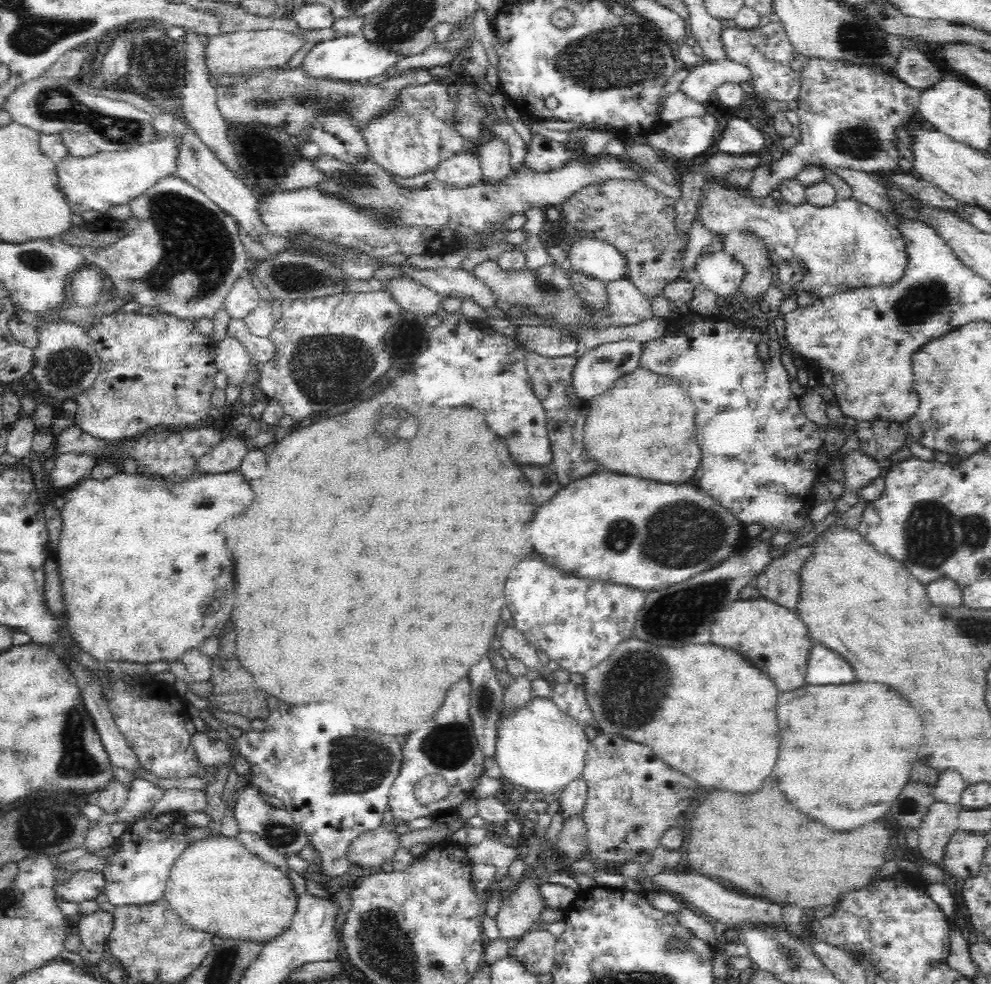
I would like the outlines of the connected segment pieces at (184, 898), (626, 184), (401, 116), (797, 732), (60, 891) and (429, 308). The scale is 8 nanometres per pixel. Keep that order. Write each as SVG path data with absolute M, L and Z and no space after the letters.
M210 834L208 837L197 840L193 842L193 844L188 845L180 853L180 856L176 858L168 873L164 897L168 902L170 902L171 907L176 911L176 913L180 915L180 918L184 920L184 923L196 930L203 930L223 939L258 939L266 944L269 940L272 940L275 936L278 936L288 928L297 907L297 898L295 895L296 894L294 893L293 886L288 876L286 873L280 871L276 865L273 863L266 863L264 859L248 851L248 849L244 847L244 844L240 843L236 837L226 837L222 834Z
M606 179L594 181L578 192L554 211L561 216L565 224L570 224L576 230L594 232L596 239L606 241L618 248L628 259L630 273L628 279L638 288L641 294L652 300L664 293L665 287L679 279L682 272L681 256L687 243L688 234L677 234L674 226L675 200L636 179Z
M430 82L426 85L416 85L416 86L406 86L406 88L400 90L400 103L393 109L392 112L380 116L380 118L374 118L362 132L362 136L367 142L367 147L369 150L369 158L374 161L376 166L380 167L381 170L387 172L392 177L398 178L414 178L418 174L426 174L428 172L433 172L433 170L443 161L449 159L451 156L457 155L463 152L464 143L463 140L451 129L449 126L449 115L452 114L453 102L449 99L451 96L451 82Z
M856 682L816 686L805 683L798 690L780 694L776 714L780 754L772 776L778 778L782 792L800 812L820 820L834 832L850 832L890 812L892 802L908 785L916 754L922 746L924 726L906 700L896 696L896 692L888 690L884 684Z
M79 870L72 873L68 882L55 882L52 886L57 901L82 902L95 900L104 893L104 876L95 870Z
M402 276L386 282L386 291L398 302L398 305L414 314L422 316L434 316L438 310L444 308L444 298L438 295L432 288Z

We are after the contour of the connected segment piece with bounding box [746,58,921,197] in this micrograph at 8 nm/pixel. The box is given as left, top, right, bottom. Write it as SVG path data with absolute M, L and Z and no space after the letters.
M812 58L804 64L801 75L800 94L798 94L797 113L800 117L800 140L788 153L777 154L767 165L760 165L754 171L752 182L746 190L752 195L763 197L777 190L781 180L796 177L804 165L826 165L830 168L850 167L869 173L892 171L898 167L900 155L896 144L896 128L906 124L917 116L917 103L921 91L906 86L894 75L886 75L880 70L860 68L847 62L828 62L821 58Z

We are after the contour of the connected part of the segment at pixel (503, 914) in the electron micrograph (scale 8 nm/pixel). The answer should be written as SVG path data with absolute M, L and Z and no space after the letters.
M531 873L506 899L495 921L500 938L511 943L521 939L533 923L540 921L544 898L540 894L539 877Z

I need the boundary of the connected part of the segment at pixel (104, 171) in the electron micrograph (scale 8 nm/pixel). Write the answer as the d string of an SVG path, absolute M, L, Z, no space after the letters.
M180 131L169 135L156 136L154 140L137 143L130 148L114 152L102 152L86 158L64 158L58 162L60 189L66 193L72 213L82 214L89 210L106 214L109 208L129 202L162 178L178 173L182 135Z

